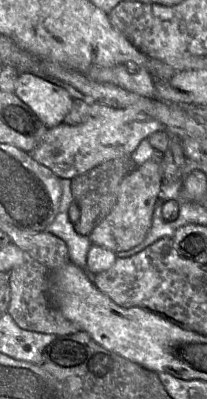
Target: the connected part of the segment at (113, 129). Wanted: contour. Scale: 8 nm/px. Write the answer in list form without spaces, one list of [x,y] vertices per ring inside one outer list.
[[[95,102],[90,105],[84,122],[77,125],[62,122],[45,129],[35,148],[28,154],[58,178],[72,179],[105,161],[131,156],[142,140],[160,130],[164,130],[164,126],[139,108],[114,108]]]

